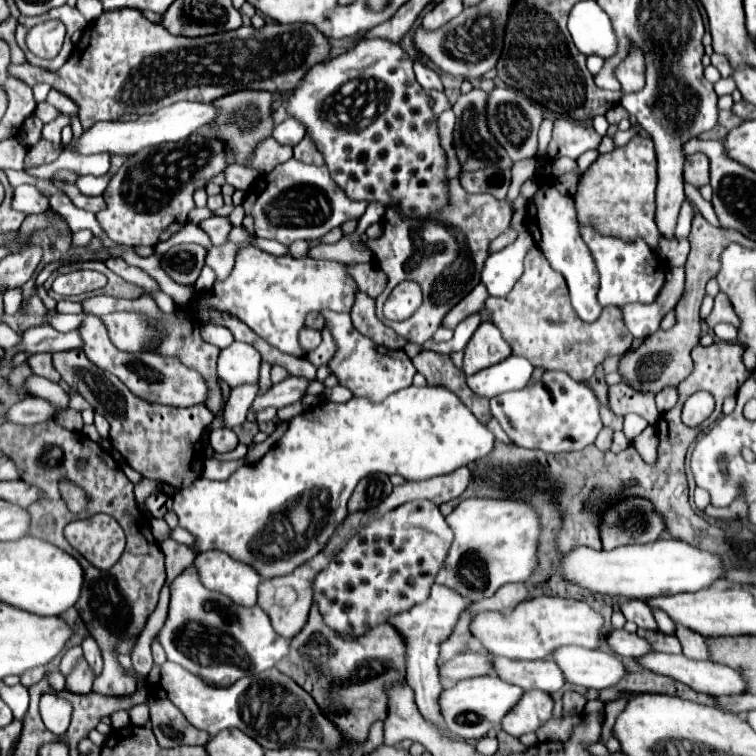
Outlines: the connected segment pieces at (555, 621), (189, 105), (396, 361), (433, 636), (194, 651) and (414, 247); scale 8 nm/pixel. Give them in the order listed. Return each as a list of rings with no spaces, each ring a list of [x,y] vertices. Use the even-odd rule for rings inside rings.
[[[540,596],[532,600],[528,598],[510,612],[478,612],[472,616],[470,632],[480,640],[484,650],[510,660],[550,658],[556,648],[568,644],[594,650],[604,640],[602,616],[598,612],[594,612],[586,602],[554,596]]]
[[[178,102],[174,106],[166,106],[154,114],[140,116],[134,122],[96,122],[90,130],[82,134],[78,142],[74,142],[74,148],[82,154],[96,154],[96,152],[106,152],[106,154],[136,154],[146,146],[156,146],[162,142],[178,142],[198,128],[214,122],[218,116],[218,108],[214,108],[212,102],[202,104],[202,102]]]
[[[328,312],[322,316],[336,344],[334,358],[330,358],[328,366],[332,374],[338,378],[338,384],[350,388],[350,392],[356,398],[370,398],[370,402],[382,402],[386,396],[402,388],[408,388],[412,384],[412,376],[416,374],[416,368],[404,350],[390,350],[386,346],[378,346],[374,340],[366,338],[352,326],[350,314]]]
[[[434,584],[430,588],[430,596],[428,596],[426,602],[422,602],[418,606],[412,606],[410,610],[406,610],[402,614],[396,614],[396,618],[390,618],[390,622],[388,622],[390,626],[394,626],[402,634],[402,638],[406,642],[406,680],[410,682],[410,686],[416,692],[418,708],[422,710],[424,718],[438,724],[448,736],[452,736],[452,734],[446,730],[446,724],[444,724],[440,708],[438,708],[438,696],[442,692],[438,666],[436,666],[438,646],[440,646],[440,642],[444,642],[452,634],[460,612],[470,604],[472,604],[472,600],[462,598],[458,592],[454,592],[446,586]]]
[[[194,566],[186,568],[170,584],[168,618],[158,638],[170,662],[180,664],[210,686],[230,686],[244,676],[274,668],[290,646],[286,638],[274,632],[268,614],[260,606],[244,608],[224,594],[206,590]]]
[[[458,178],[450,180],[450,206],[446,206],[442,212],[428,216],[428,218],[402,218],[398,214],[396,208],[388,208],[384,212],[384,220],[382,220],[382,236],[380,238],[368,238],[366,246],[370,248],[370,252],[374,254],[376,266],[388,276],[388,286],[386,290],[380,294],[380,298],[376,298],[376,314],[378,318],[394,328],[398,334],[410,338],[414,344],[424,344],[428,338],[432,338],[432,334],[440,328],[444,316],[470,292],[474,290],[474,286],[480,282],[480,272],[482,272],[482,264],[488,258],[488,244],[498,238],[502,232],[508,230],[510,226],[510,218],[512,218],[512,208],[506,200],[496,200],[490,198],[490,194],[468,194],[466,190],[462,190]],[[402,280],[414,280],[422,286],[424,292],[424,304],[420,306],[420,310],[404,320],[404,322],[390,322],[384,318],[382,314],[382,306],[386,302],[386,298],[390,296],[392,288],[396,284],[400,284]]]

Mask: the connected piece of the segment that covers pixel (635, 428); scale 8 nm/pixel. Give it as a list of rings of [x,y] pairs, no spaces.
[[[628,414],[624,418],[624,434],[626,434],[628,440],[636,438],[646,426],[648,426],[648,422],[642,416],[638,416],[638,414]]]

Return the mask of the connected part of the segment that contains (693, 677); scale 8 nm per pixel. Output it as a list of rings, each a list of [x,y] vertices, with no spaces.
[[[650,652],[650,654],[644,654],[642,658],[638,658],[638,664],[642,664],[642,668],[654,672],[654,674],[662,674],[662,676],[668,676],[668,678],[674,678],[686,686],[690,686],[692,690],[696,692],[704,692],[704,694],[710,694],[710,696],[722,696],[722,694],[744,694],[746,692],[746,682],[742,680],[742,676],[728,668],[728,666],[722,666],[722,664],[716,664],[716,662],[700,662],[700,660],[690,660],[686,658],[684,654],[656,654],[656,652]]]

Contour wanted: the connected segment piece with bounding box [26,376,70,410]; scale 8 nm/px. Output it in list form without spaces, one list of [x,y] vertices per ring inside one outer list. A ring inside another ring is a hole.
[[[34,376],[34,380],[30,380],[28,384],[28,390],[32,396],[40,396],[44,400],[48,400],[50,404],[58,406],[58,410],[66,410],[68,408],[68,392],[64,392],[58,384],[46,380],[46,378],[40,378],[40,376]]]

